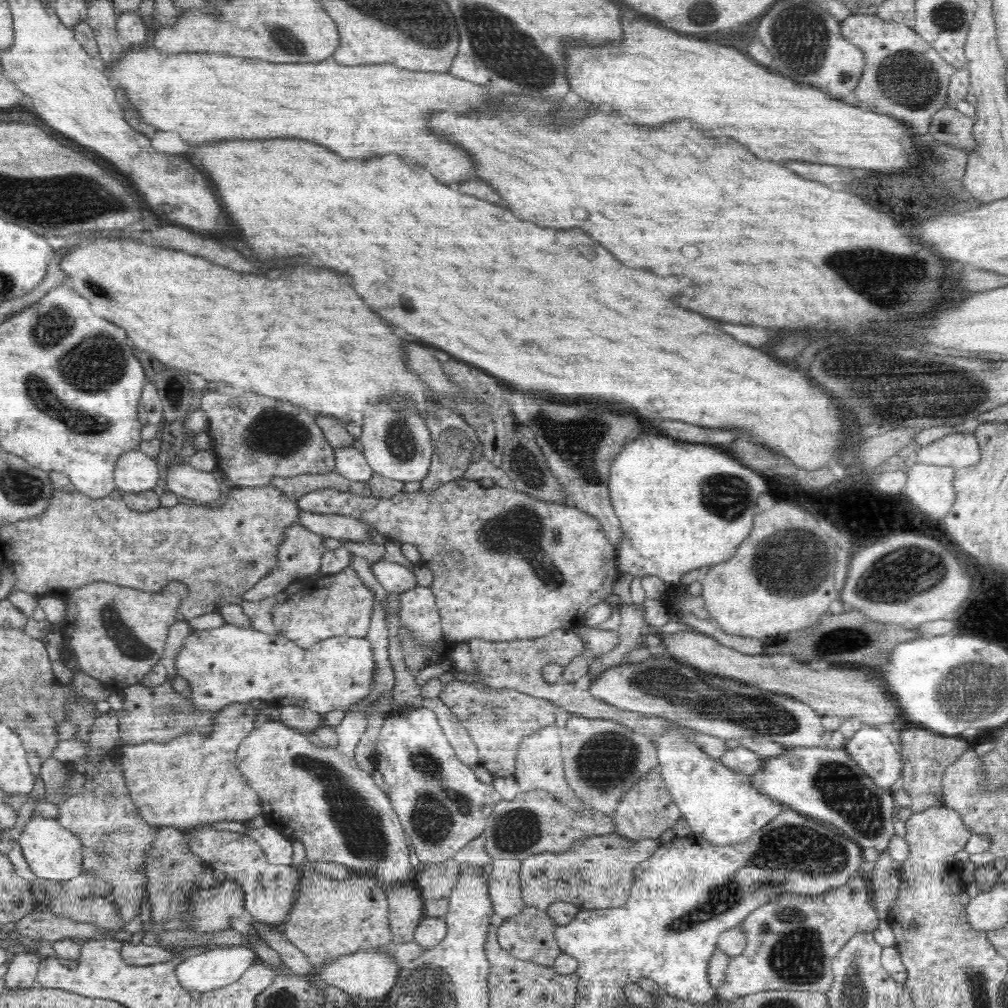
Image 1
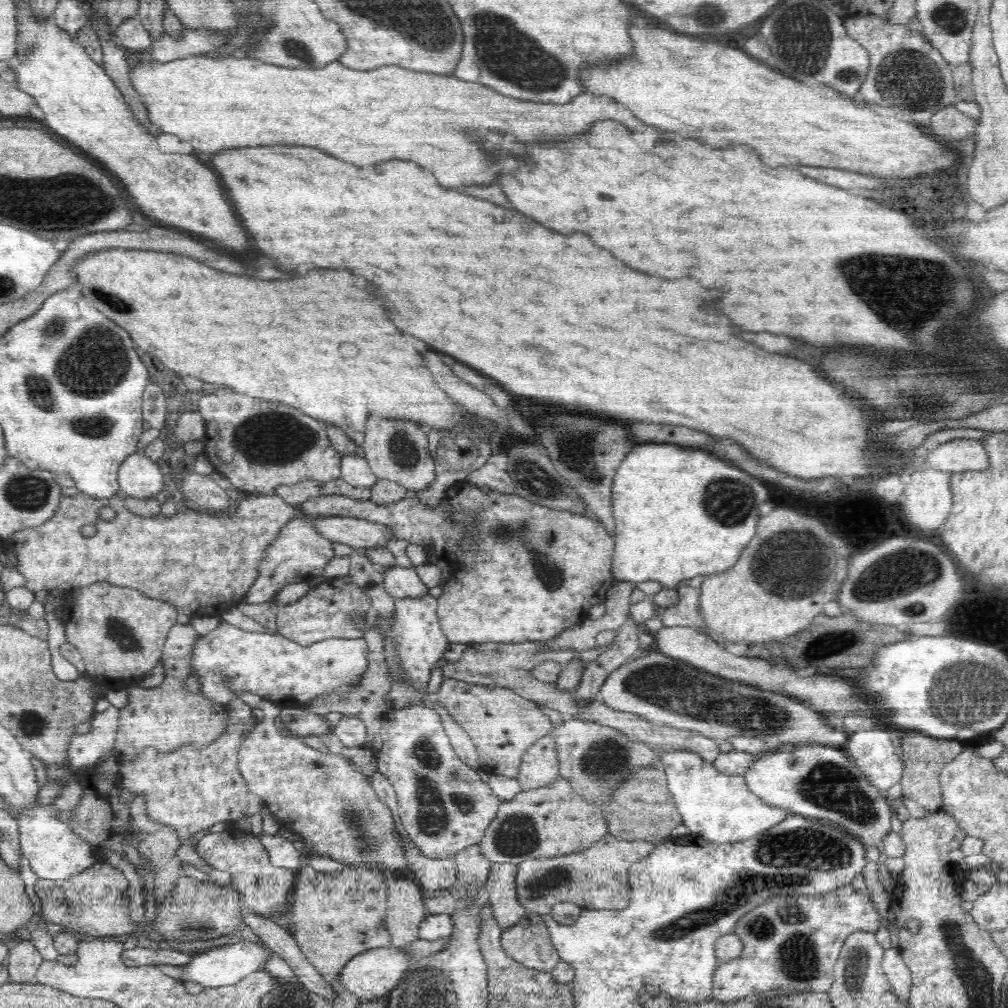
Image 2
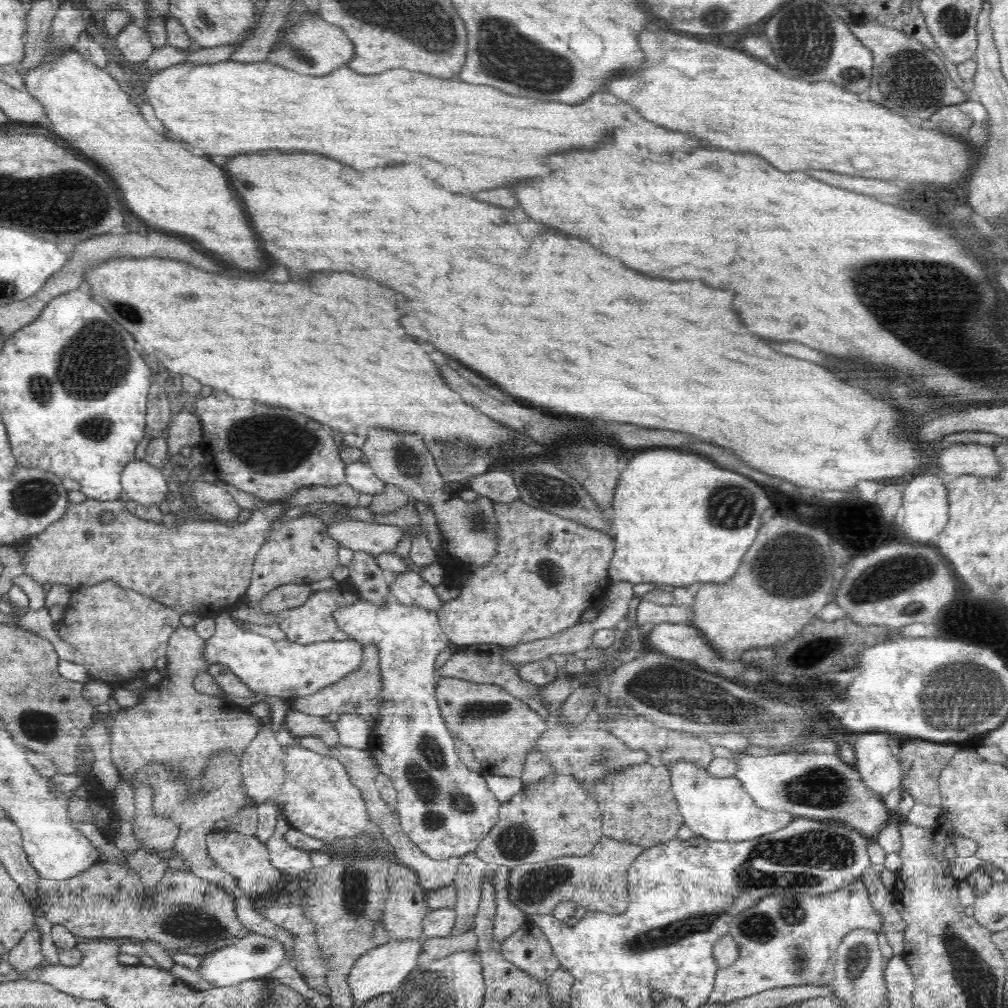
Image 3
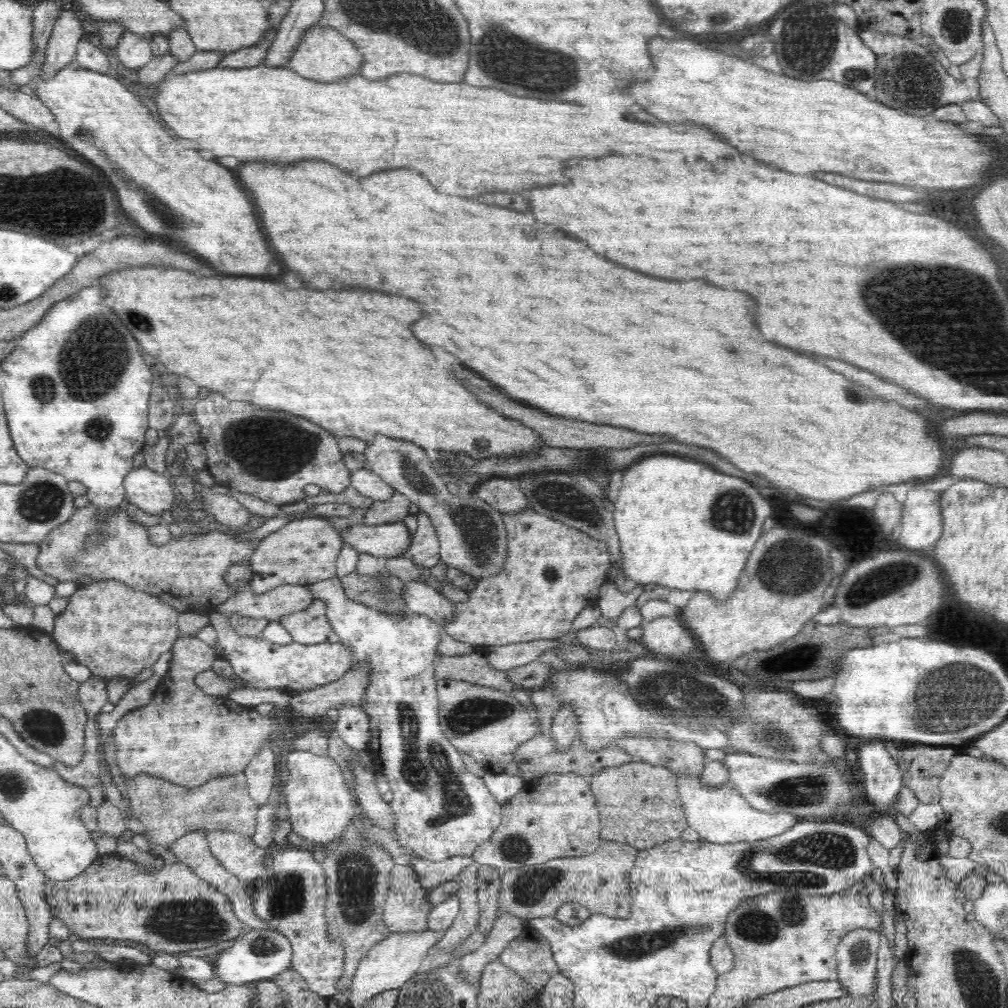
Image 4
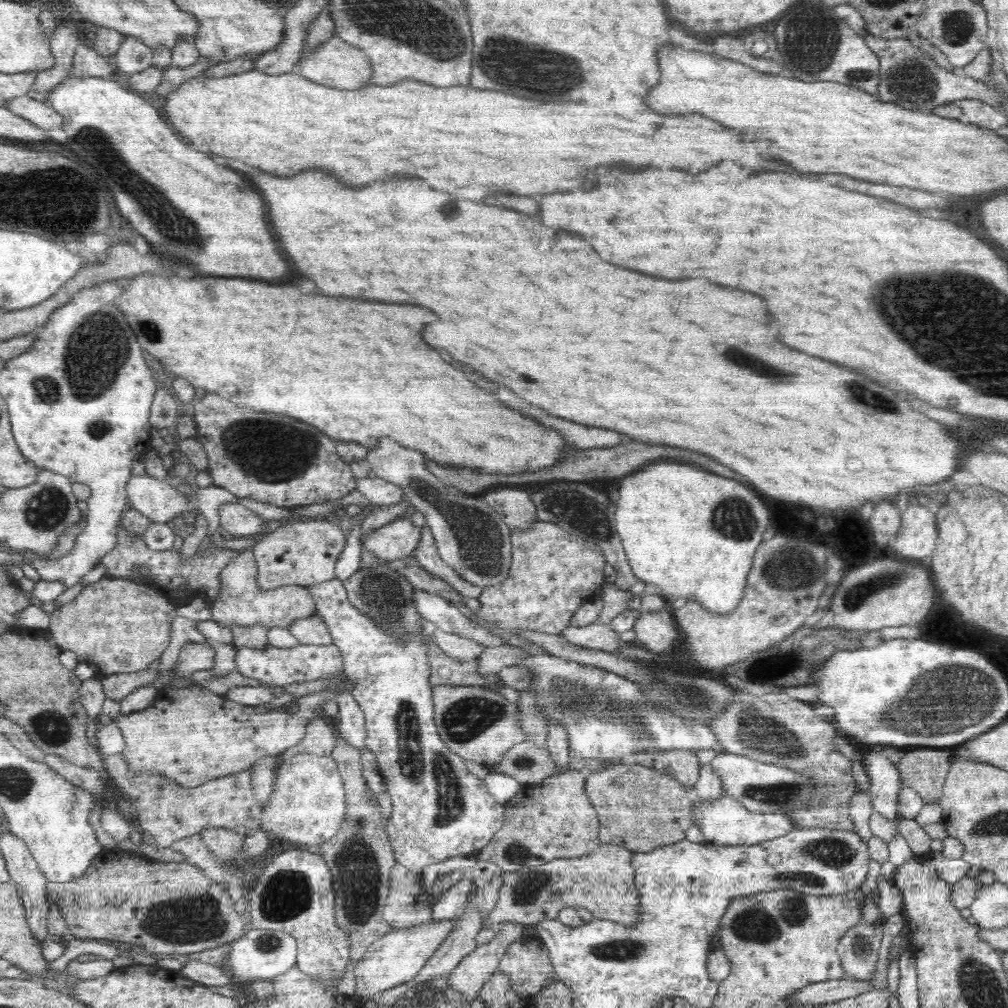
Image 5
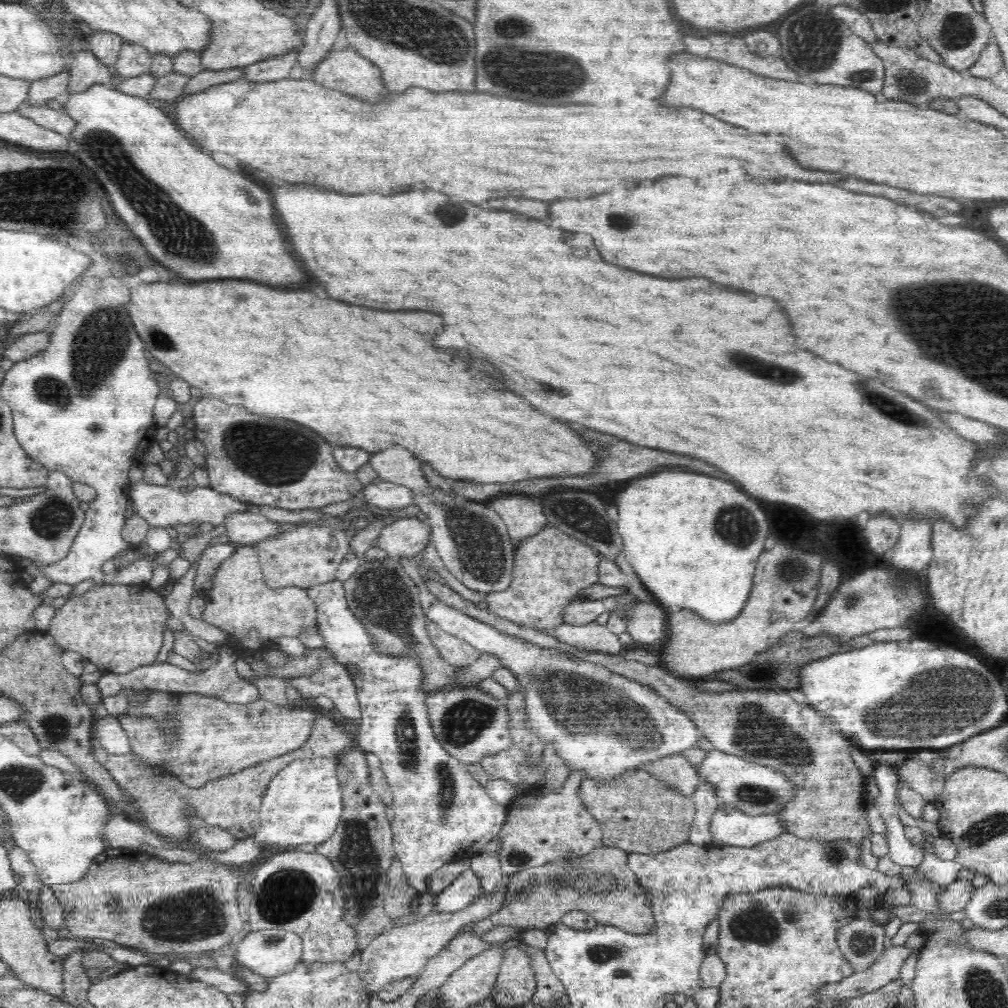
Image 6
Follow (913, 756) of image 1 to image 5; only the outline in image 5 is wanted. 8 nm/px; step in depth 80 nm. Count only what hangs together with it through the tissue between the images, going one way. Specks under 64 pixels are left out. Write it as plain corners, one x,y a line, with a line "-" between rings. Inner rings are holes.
912,750
895,763
902,786
913,788
925,803
939,802
951,766
950,754
946,750

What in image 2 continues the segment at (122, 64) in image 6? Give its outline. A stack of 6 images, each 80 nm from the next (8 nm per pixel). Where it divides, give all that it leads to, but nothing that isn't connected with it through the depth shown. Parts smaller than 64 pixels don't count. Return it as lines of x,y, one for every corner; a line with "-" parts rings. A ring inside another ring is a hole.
138,15
122,21
115,28
114,34
116,43
124,47
128,53
136,54
137,52
149,51
154,41

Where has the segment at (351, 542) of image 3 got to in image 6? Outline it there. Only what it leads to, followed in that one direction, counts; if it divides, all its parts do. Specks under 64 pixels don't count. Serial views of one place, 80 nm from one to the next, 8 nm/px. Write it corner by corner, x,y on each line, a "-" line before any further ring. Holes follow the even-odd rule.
416,517
401,518
392,524
386,525
381,533
374,539
373,546
384,550
388,557
414,557
430,542
431,530
426,522

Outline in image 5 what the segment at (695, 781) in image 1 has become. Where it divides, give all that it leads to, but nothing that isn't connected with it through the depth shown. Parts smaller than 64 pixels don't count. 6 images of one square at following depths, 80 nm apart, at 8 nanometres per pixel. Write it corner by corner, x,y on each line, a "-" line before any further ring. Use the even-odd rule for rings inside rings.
694,788
687,791
692,799
693,822
700,827
706,843
712,845
755,845
784,836
793,829
793,821
784,812
756,814
748,811
742,803
730,795
720,795
714,802
706,802
698,800

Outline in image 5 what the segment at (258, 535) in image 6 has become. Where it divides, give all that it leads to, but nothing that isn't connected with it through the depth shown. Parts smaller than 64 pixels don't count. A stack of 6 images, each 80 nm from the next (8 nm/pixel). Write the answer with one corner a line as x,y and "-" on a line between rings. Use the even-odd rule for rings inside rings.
228,503
219,508
220,527
236,537
252,536
261,533
271,525
252,510
240,503

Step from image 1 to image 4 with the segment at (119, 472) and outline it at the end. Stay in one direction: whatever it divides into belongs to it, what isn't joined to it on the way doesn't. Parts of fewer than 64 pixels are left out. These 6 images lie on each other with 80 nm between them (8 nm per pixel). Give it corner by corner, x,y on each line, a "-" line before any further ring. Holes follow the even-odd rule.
144,466
132,467
123,482
126,501
166,520
168,510
176,499
176,496
172,496
169,481
168,474
158,474

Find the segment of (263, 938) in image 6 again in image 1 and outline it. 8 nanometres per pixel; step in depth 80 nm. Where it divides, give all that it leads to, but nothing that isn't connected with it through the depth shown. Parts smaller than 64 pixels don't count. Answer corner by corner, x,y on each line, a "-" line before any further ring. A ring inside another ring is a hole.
250,946
216,947
181,962
174,967
174,973
184,990
204,993
236,982
254,961
258,961
257,954

